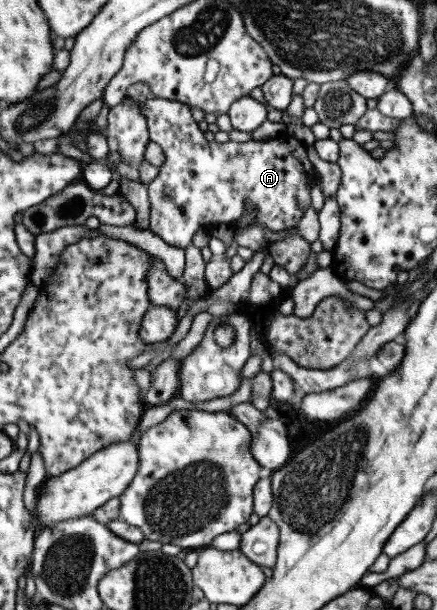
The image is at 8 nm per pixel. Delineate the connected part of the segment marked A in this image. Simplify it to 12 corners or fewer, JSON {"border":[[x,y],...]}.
{"border":[[149,96],[165,161],[148,229],[184,250],[199,229],[296,227],[317,177],[306,145],[207,140],[190,108]]}

